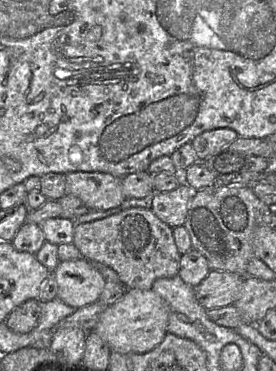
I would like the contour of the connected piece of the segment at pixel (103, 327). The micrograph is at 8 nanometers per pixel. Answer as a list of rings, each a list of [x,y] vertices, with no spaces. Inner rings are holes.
[[[126,289],[117,302],[104,309],[92,331],[101,337],[111,351],[146,353],[155,348],[166,335],[168,315],[167,303],[152,289]]]

